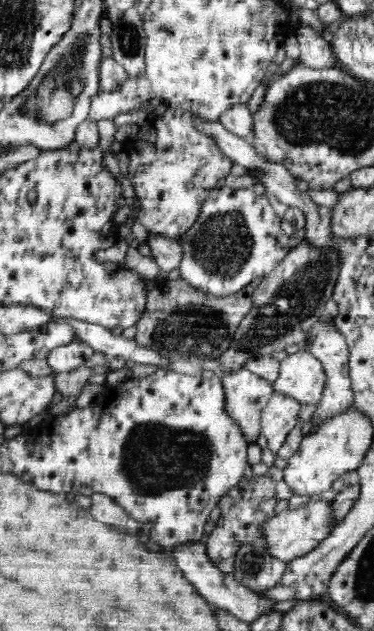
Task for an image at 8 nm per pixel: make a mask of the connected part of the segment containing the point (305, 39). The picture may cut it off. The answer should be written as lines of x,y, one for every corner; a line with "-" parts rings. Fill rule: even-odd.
301,23
295,36
299,41
301,51
298,64
312,68
338,65
333,56
331,42
326,41
322,33
310,27
308,23

